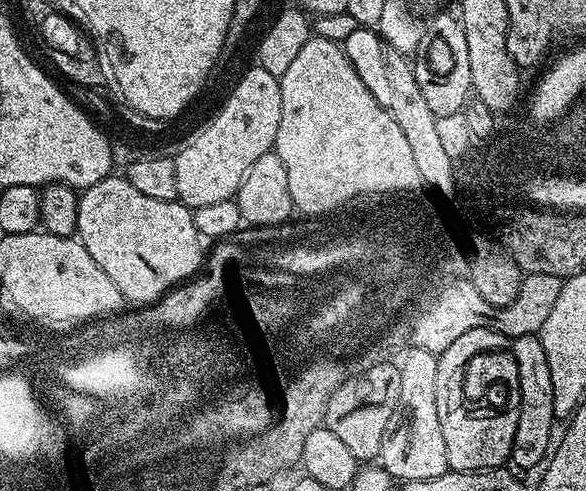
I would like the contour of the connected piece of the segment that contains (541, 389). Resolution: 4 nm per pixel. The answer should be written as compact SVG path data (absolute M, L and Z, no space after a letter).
M530 333L516 337L510 342L510 345L510 355L517 363L519 418L517 419L517 435L513 435L513 447L509 461L516 470L531 469L534 465L542 466L544 464L553 445L551 432L554 431L555 424L557 424L553 411L553 378L549 375L549 359L545 359L545 347L536 334Z

